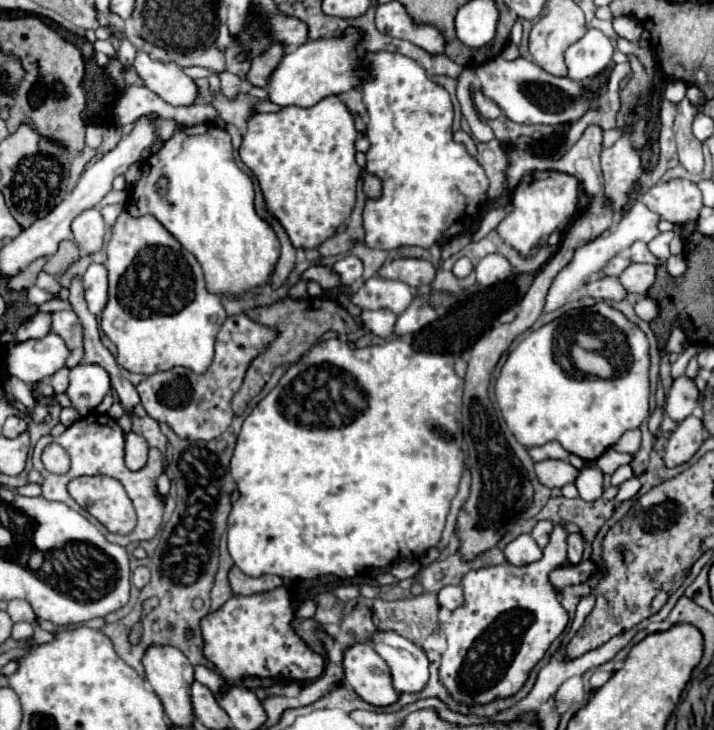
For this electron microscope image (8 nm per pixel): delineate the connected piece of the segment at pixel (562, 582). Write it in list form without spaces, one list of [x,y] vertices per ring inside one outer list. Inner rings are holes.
[[[581,560],[579,564],[563,564],[563,566],[557,566],[551,574],[549,574],[549,582],[555,586],[555,588],[561,588],[561,586],[569,586],[569,584],[581,584],[585,582],[591,574],[595,572],[595,564],[589,562],[589,560]]]

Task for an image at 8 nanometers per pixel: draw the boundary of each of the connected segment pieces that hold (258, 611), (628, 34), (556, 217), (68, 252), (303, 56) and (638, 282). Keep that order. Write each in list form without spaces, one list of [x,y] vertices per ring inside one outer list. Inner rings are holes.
[[[287,586],[251,596],[233,596],[217,612],[201,622],[205,654],[227,682],[239,682],[243,676],[315,680],[323,672],[323,658],[307,648],[307,644],[291,628],[293,604]]]
[[[631,16],[615,18],[615,20],[613,20],[613,28],[615,28],[615,32],[617,32],[621,38],[625,38],[625,40],[629,40],[629,42],[639,42],[641,32],[643,32],[641,22],[635,20],[635,18],[631,18]]]
[[[545,170],[545,172],[531,172],[521,178],[517,184],[511,204],[513,210],[499,222],[495,228],[497,234],[505,244],[511,244],[523,256],[531,256],[539,250],[539,246],[559,228],[563,228],[577,208],[577,188],[579,182],[575,176]]]
[[[63,240],[59,244],[59,250],[47,260],[47,264],[45,264],[43,270],[49,272],[49,274],[53,274],[53,276],[59,276],[63,270],[67,270],[77,260],[79,260],[79,250],[77,250],[75,242]]]
[[[347,28],[343,38],[309,40],[303,46],[287,50],[267,80],[267,100],[281,108],[287,106],[309,108],[325,96],[343,94],[359,86],[359,82],[367,76],[355,48],[355,42],[359,38],[361,36],[355,28]]]
[[[631,264],[621,274],[621,284],[629,294],[647,294],[647,290],[655,282],[655,266],[653,264]]]

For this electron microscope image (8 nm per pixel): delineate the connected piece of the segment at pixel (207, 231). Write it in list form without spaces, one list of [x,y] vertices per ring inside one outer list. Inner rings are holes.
[[[201,124],[181,126],[157,154],[141,162],[141,178],[131,188],[125,210],[131,216],[151,214],[157,218],[199,260],[211,294],[241,298],[269,284],[279,260],[279,240],[273,228],[257,216],[253,198],[253,182],[237,166],[227,130]],[[161,176],[169,182],[163,194],[157,188]]]

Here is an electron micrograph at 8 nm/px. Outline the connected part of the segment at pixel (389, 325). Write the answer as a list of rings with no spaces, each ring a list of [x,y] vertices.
[[[379,308],[379,310],[363,310],[361,312],[361,320],[363,324],[377,336],[387,338],[393,334],[393,326],[397,322],[397,314],[393,314],[387,308]]]

